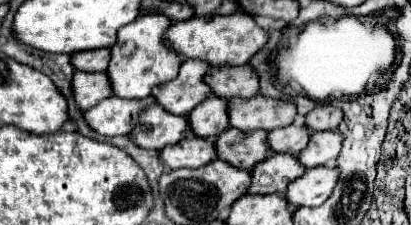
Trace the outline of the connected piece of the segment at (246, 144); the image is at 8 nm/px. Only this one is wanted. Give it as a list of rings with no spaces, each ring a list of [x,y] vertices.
[[[228,129],[222,135],[216,137],[214,147],[218,159],[230,163],[238,169],[252,169],[256,161],[262,161],[266,155],[270,155],[270,149],[266,145],[268,133],[256,131],[256,133],[240,133],[238,129]]]

